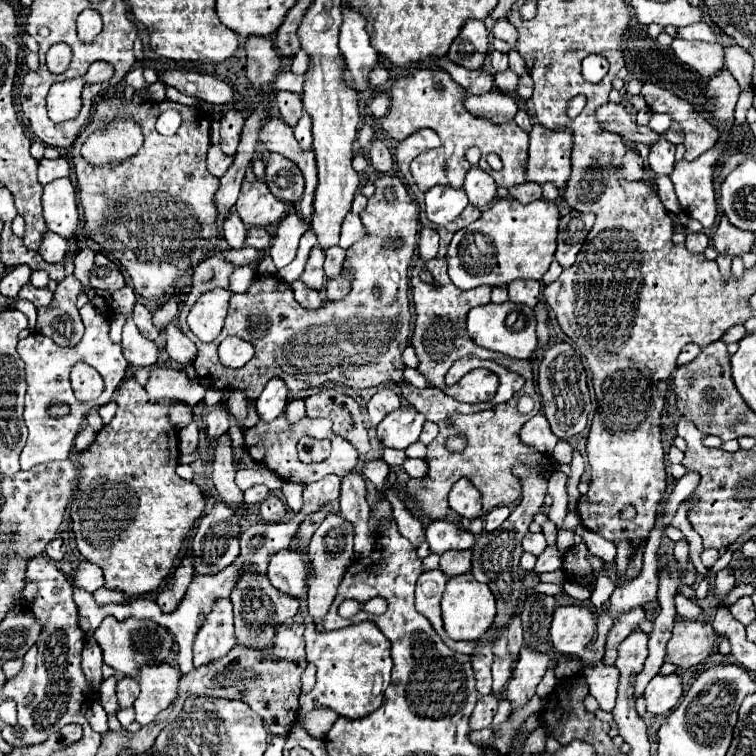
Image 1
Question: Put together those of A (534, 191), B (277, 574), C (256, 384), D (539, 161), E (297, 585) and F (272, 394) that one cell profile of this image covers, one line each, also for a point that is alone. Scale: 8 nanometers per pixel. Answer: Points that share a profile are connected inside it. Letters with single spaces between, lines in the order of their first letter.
A
B E
C
D
F

